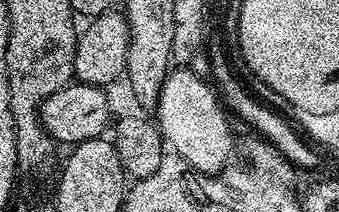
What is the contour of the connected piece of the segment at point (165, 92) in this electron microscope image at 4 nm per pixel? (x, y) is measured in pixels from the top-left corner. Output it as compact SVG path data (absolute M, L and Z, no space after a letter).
M188 69L169 70L162 85L160 102L154 108L155 122L167 146L183 157L193 171L202 175L220 175L236 147L232 127L228 124L229 112L211 82L203 83L194 72L184 70Z

